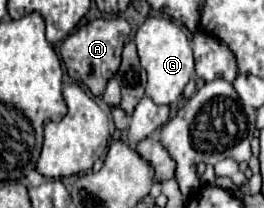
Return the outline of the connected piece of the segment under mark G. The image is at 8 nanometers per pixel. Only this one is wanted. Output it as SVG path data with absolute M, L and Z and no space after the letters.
M149 16L135 34L141 66L147 72L145 94L155 104L173 104L181 98L185 84L195 76L193 50L185 32L168 16Z

